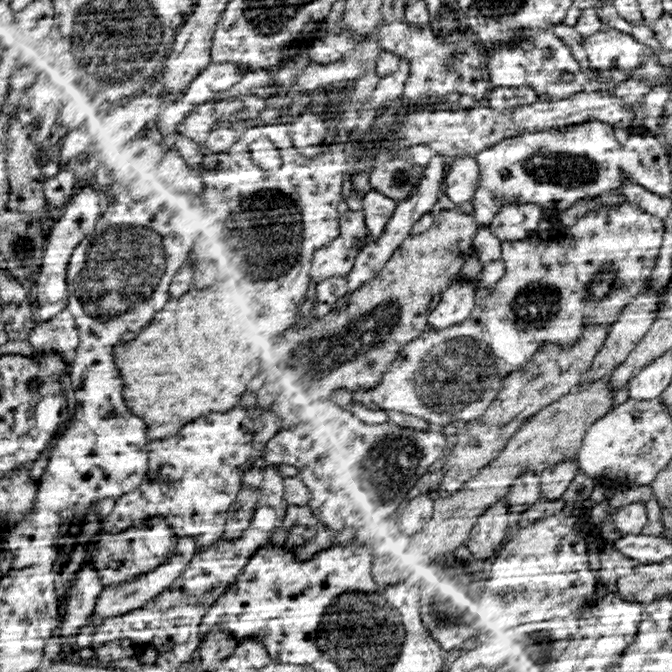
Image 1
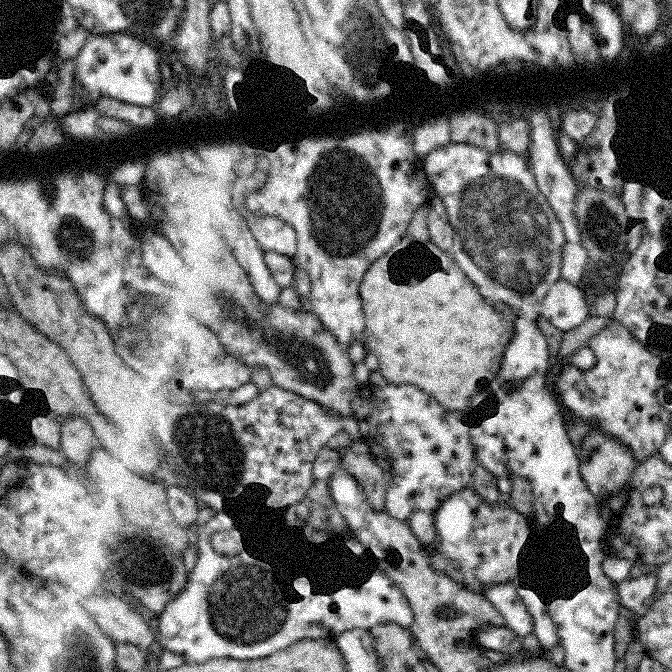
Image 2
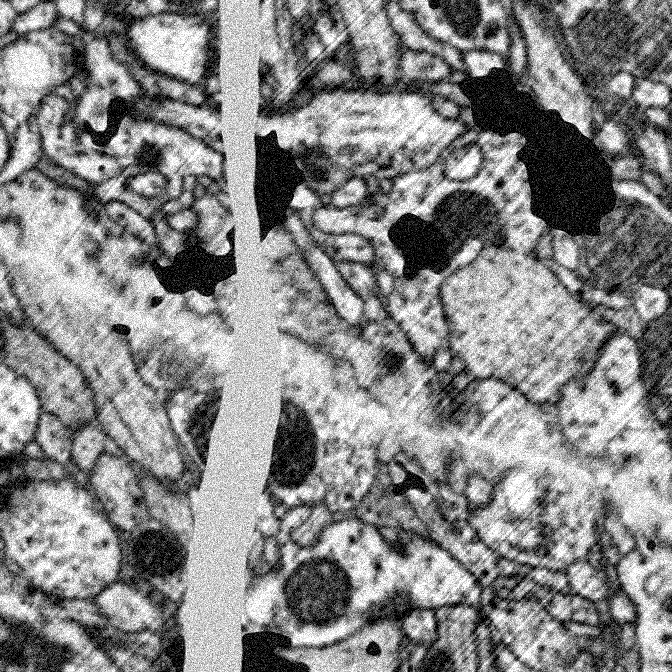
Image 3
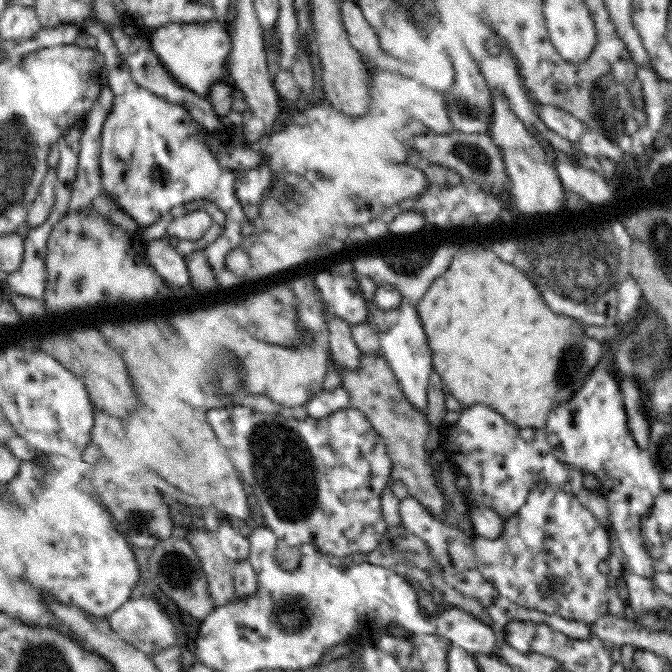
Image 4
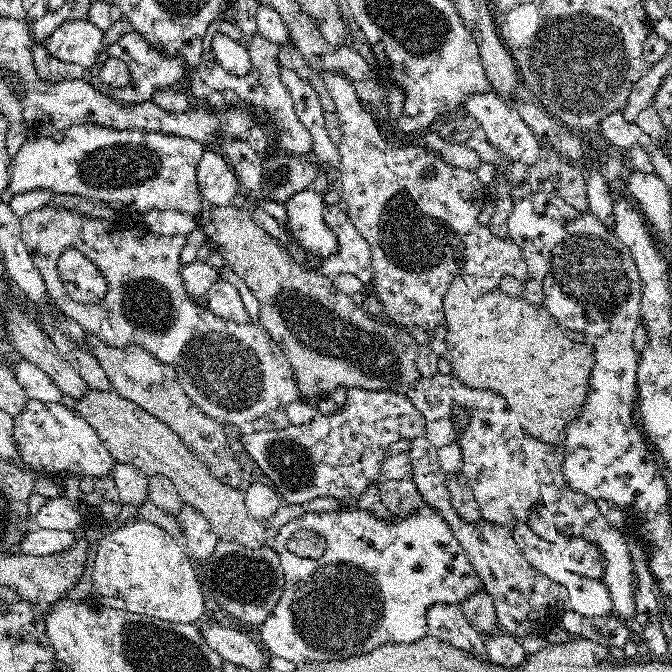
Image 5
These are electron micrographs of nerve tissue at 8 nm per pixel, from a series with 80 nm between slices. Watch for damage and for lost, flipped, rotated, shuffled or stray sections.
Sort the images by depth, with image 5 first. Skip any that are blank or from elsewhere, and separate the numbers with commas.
5, 1, 2, 3, 4

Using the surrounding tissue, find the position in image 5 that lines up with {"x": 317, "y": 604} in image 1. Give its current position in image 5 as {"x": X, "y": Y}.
{"x": 381, "y": 578}

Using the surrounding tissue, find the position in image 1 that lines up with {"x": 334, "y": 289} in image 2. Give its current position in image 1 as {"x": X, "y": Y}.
{"x": 269, "y": 308}

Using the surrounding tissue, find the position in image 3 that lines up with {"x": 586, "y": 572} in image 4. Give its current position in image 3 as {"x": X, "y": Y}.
{"x": 574, "y": 527}

